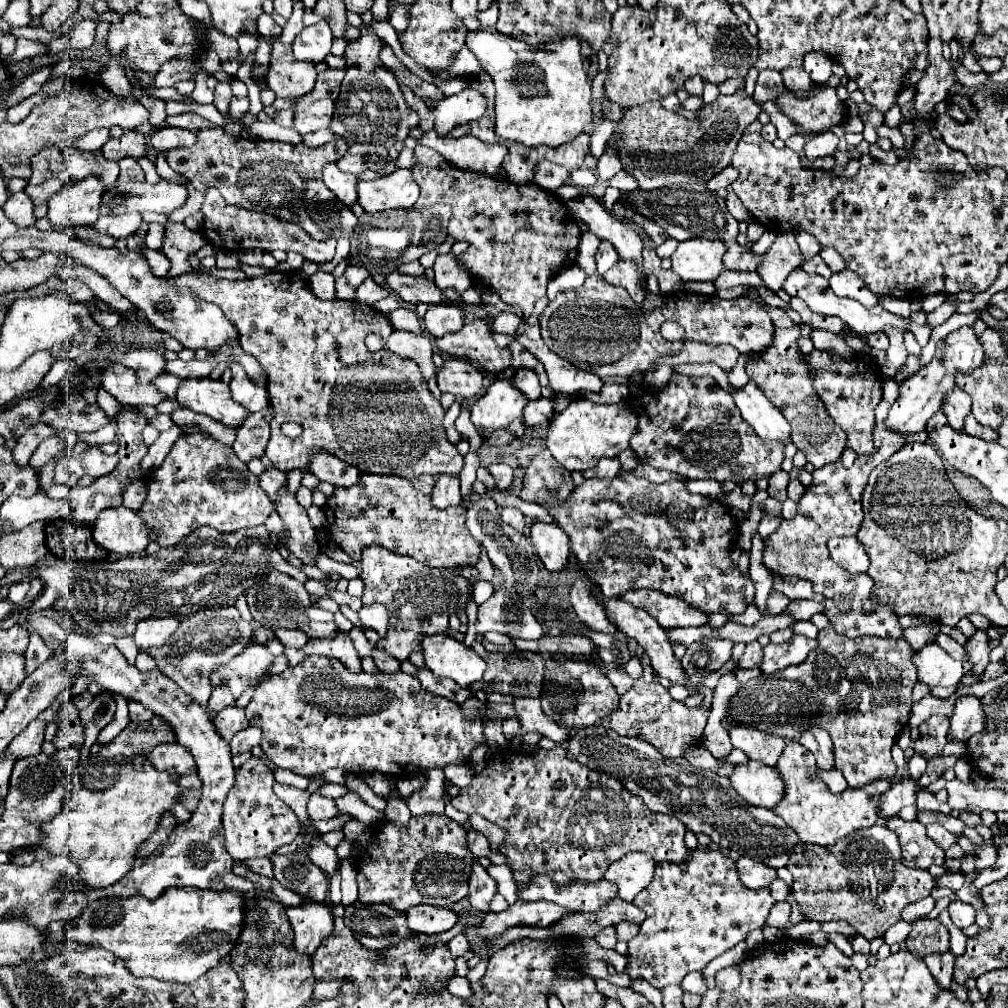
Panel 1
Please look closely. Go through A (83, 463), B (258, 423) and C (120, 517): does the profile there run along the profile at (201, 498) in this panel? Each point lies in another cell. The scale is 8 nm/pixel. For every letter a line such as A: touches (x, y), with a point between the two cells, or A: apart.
A: apart
B: touches (238, 456)
C: touches (144, 525)

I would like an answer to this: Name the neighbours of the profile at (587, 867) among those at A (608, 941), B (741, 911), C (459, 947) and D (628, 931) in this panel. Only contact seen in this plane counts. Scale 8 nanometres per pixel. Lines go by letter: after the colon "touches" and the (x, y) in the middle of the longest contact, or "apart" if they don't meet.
A: apart
B: touches (674, 861)
C: apart
D: apart

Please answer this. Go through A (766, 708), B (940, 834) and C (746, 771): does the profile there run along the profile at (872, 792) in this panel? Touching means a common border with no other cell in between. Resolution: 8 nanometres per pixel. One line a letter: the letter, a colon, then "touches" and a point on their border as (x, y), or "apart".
A: touches (870, 782)
B: apart
C: touches (783, 785)

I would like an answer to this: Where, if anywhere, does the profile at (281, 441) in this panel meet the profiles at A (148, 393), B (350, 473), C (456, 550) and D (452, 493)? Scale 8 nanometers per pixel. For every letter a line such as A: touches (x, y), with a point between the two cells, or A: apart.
A: apart
B: touches (336, 457)
C: touches (398, 475)
D: touches (447, 473)

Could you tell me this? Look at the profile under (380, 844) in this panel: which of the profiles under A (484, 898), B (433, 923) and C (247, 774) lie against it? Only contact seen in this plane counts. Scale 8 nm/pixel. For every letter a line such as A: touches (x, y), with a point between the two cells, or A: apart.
A: touches (468, 878)
B: touches (430, 905)
C: apart

